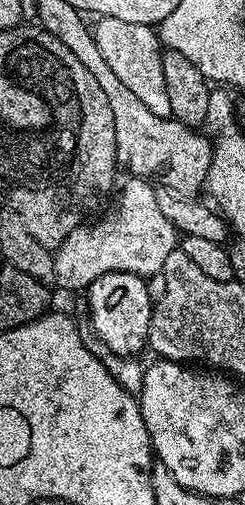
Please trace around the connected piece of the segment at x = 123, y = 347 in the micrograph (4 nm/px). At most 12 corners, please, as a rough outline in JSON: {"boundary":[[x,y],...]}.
{"boundary":[[135,273],[85,289],[94,339],[138,357],[153,301]]}

